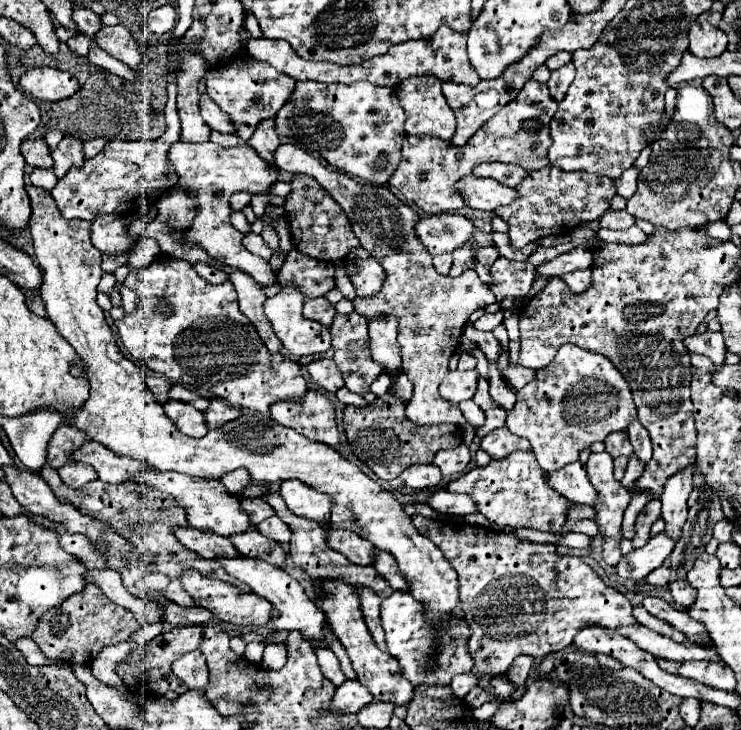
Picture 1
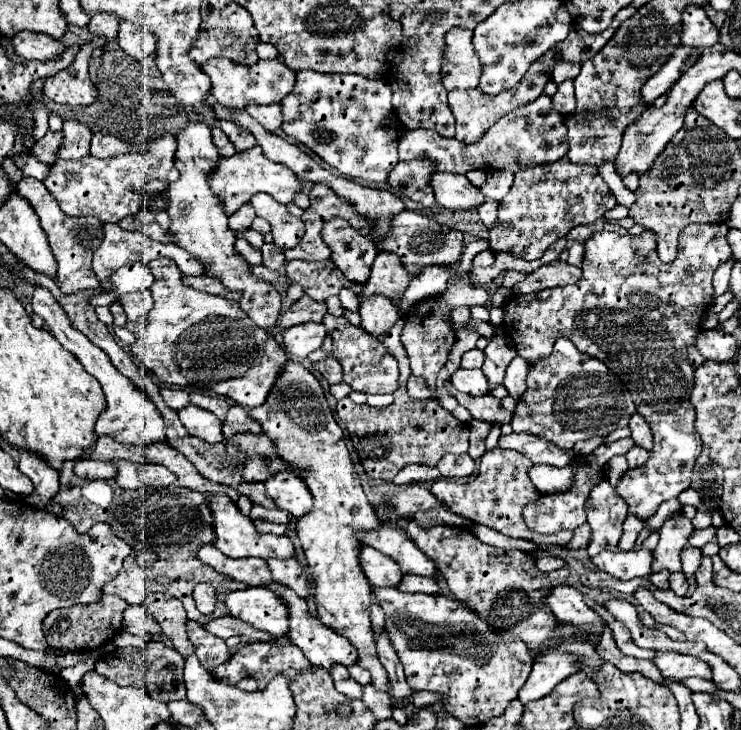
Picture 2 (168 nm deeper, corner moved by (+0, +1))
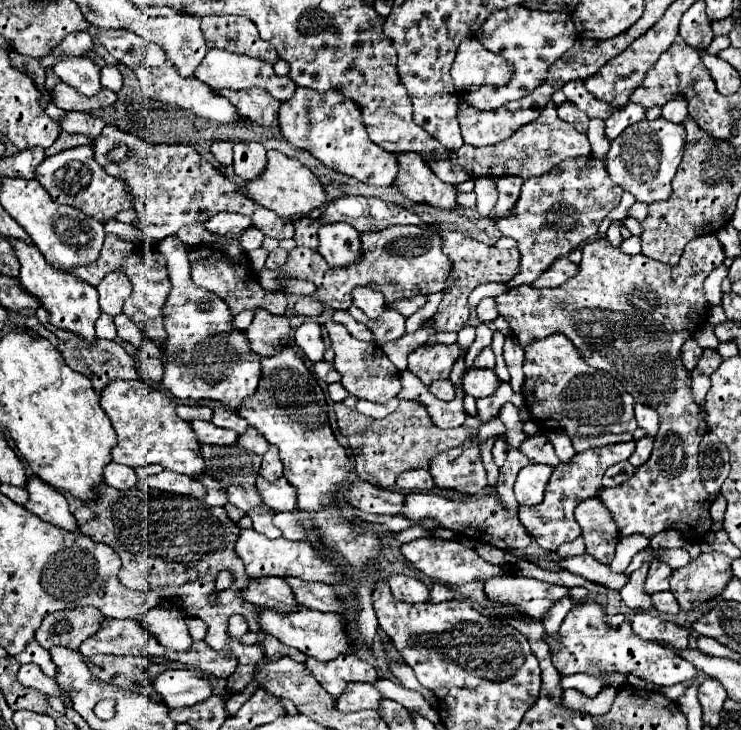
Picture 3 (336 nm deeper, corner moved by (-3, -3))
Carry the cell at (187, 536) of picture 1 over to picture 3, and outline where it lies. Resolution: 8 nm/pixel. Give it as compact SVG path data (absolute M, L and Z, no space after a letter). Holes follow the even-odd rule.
M282 578L250 580L250 586L242 592L242 598L258 608L272 608L282 614L288 614L300 608L292 588Z

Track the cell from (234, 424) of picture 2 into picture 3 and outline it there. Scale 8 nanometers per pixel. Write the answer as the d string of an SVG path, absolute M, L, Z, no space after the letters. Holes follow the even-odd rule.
M248 428L240 438L238 438L238 444L248 450L248 452L254 452L258 456L264 456L264 452L268 452L270 444L266 442L266 438L256 430L256 428Z

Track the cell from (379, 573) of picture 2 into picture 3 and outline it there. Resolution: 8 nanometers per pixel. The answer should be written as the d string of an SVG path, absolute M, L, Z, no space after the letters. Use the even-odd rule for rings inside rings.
M394 574L394 576L390 576L388 582L390 582L390 590L392 590L396 600L402 600L402 602L408 602L408 604L430 600L428 586L420 580L416 580L416 578Z

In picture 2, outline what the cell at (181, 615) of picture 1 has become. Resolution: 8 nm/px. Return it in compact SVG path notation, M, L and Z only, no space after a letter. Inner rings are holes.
M219 616L219 618L211 620L211 622L207 622L203 628L207 632L219 636L221 640L227 640L231 636L243 636L243 638L253 640L253 642L257 642L257 640L269 640L271 638L267 632L251 628L249 624L245 624L245 622L241 622L241 620L233 618L233 616Z

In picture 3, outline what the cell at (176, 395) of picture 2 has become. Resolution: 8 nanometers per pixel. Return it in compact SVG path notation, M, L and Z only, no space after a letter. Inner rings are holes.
M176 406L176 414L182 418L182 420L212 420L212 408L208 406Z

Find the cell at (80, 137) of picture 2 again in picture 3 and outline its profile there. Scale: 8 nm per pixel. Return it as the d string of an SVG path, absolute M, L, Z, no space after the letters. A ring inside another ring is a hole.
M66 112L64 120L60 122L64 132L70 134L86 134L86 136L100 136L102 128L106 126L104 120L92 116L92 114L84 114L84 112Z

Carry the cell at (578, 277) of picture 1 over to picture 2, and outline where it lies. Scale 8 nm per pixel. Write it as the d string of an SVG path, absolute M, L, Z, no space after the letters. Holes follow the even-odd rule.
M551 262L535 270L531 276L527 276L523 282L513 286L515 294L531 294L547 288L557 288L565 284L575 284L581 278L581 268L569 266L567 262Z

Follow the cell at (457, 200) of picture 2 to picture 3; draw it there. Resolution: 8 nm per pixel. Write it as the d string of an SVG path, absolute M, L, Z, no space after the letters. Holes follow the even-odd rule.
M404 152L404 154L396 154L398 160L398 176L394 180L394 186L410 200L414 202L428 202L430 206L438 206L438 208L458 208L456 202L456 188L452 184L446 184L442 180L436 180L434 172L424 164L424 160L414 154L414 152Z

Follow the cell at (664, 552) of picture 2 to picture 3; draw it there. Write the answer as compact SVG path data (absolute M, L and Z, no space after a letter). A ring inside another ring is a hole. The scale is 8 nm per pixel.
M654 560L650 564L650 570L648 570L644 592L648 592L652 596L656 592L668 590L668 578L670 578L670 574L672 574L672 568L668 568L668 564Z

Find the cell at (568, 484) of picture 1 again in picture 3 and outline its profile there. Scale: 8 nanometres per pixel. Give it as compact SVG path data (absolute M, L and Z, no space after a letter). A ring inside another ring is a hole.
M528 464L520 470L518 478L516 478L516 498L520 504L526 506L534 506L540 504L544 498L544 488L550 480L552 468L548 468L546 464Z

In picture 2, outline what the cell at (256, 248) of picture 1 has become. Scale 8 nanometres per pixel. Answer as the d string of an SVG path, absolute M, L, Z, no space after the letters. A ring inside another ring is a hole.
M237 238L237 242L235 242L235 248L237 248L237 252L249 262L249 264L257 264L257 266L261 266L263 264L263 256L261 256L261 250L259 248L255 248L255 246L251 246L245 238Z

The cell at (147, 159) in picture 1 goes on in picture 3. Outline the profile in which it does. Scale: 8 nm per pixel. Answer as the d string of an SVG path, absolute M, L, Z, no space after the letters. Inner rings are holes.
M76 146L46 158L36 168L36 180L46 188L46 192L52 196L54 202L80 208L84 214L100 222L110 220L114 218L116 212L130 208L130 200L128 200L130 194L126 192L124 182L120 178L106 174L104 168L94 158L86 160L86 146Z

